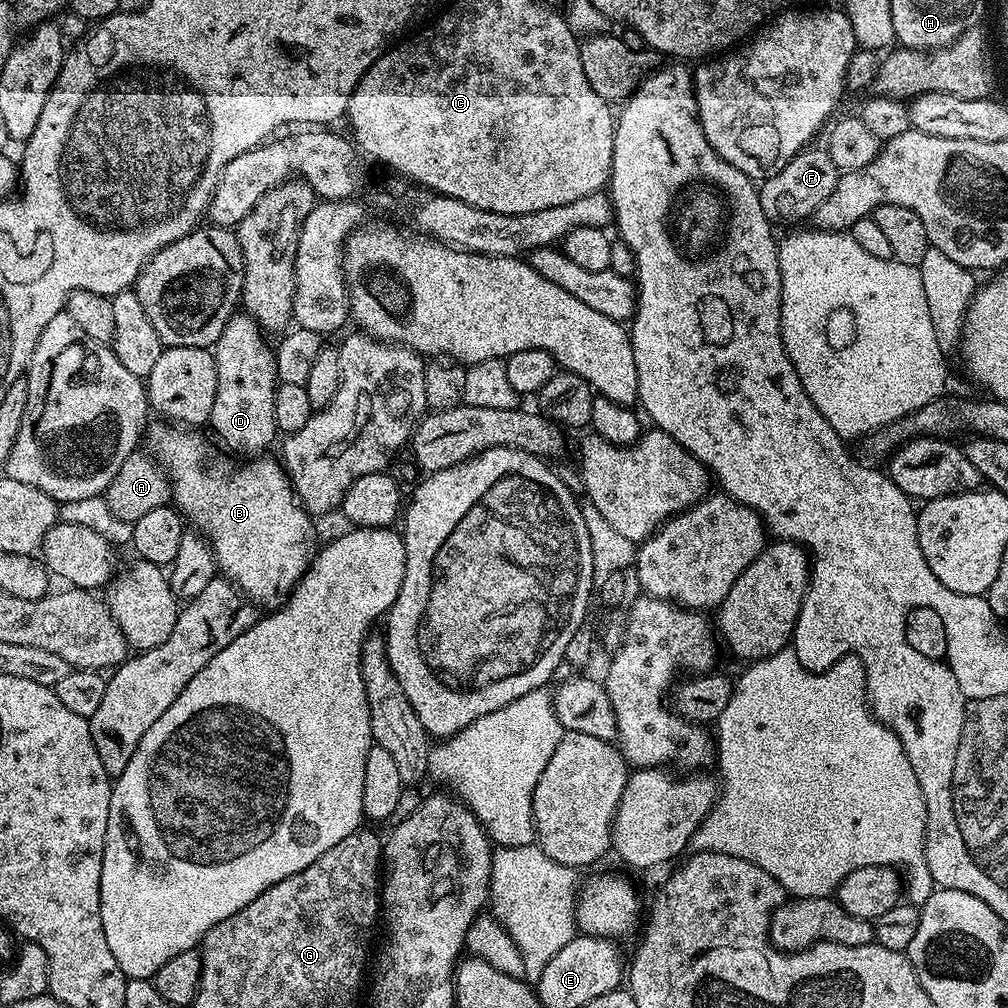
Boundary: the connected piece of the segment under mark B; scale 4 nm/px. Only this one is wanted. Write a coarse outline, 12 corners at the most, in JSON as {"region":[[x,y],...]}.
{"region":[[146,428],[219,575],[281,608],[318,551],[268,454],[204,468],[199,431]]}

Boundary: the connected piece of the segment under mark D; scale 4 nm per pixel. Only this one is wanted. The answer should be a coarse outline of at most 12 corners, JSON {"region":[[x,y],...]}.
{"region":[[252,316],[214,345],[208,424],[232,452],[263,453],[276,354]]}

